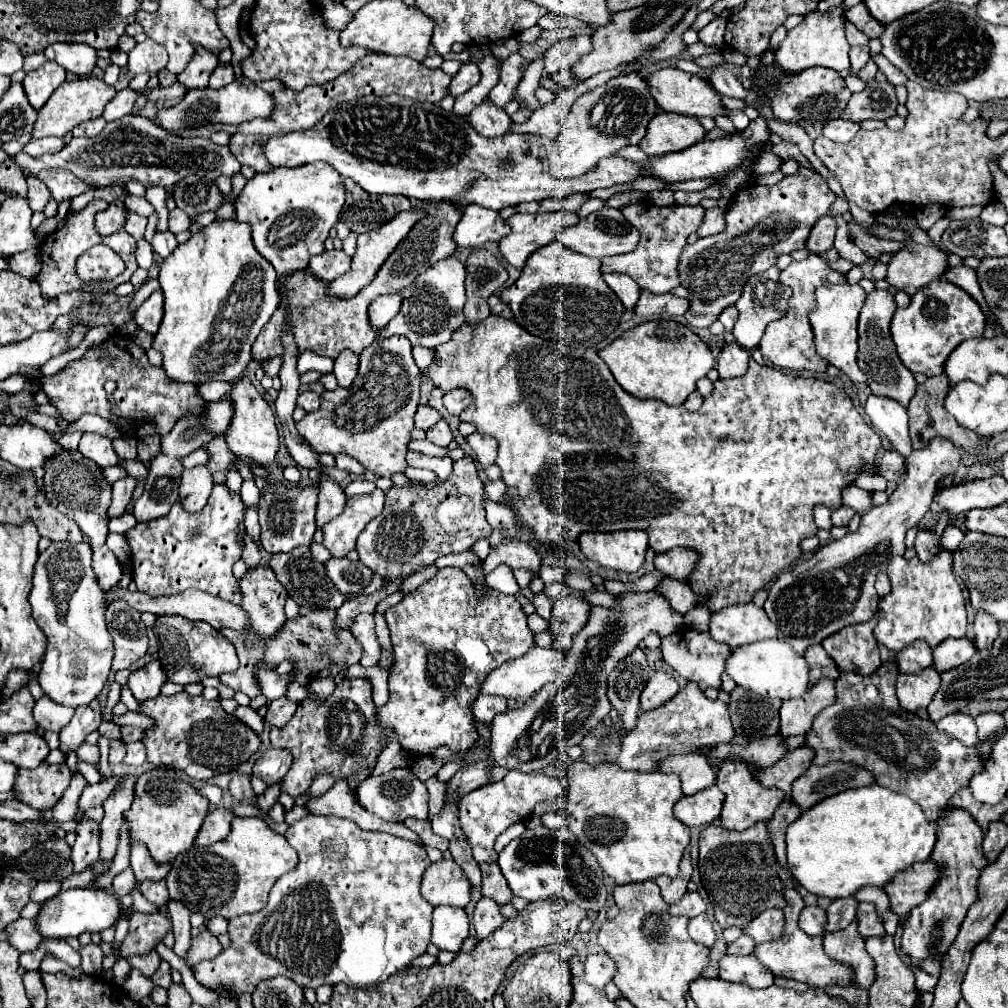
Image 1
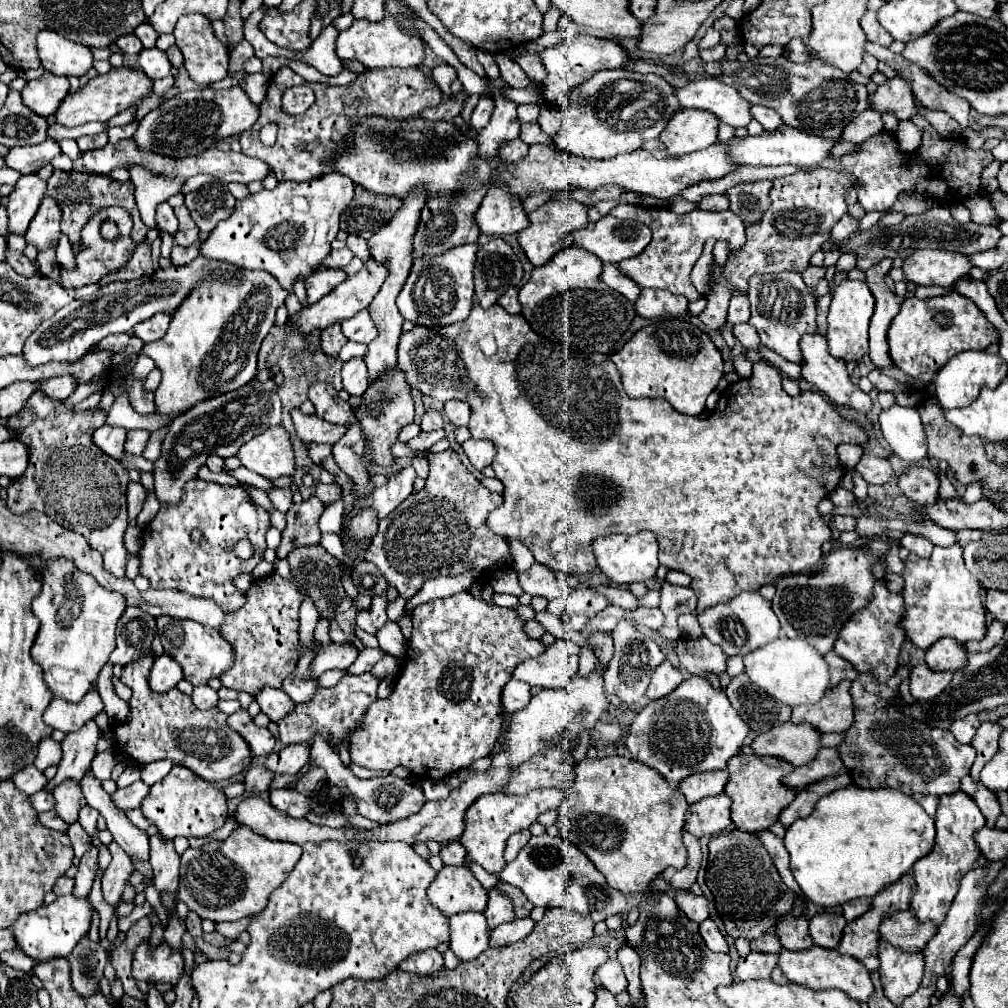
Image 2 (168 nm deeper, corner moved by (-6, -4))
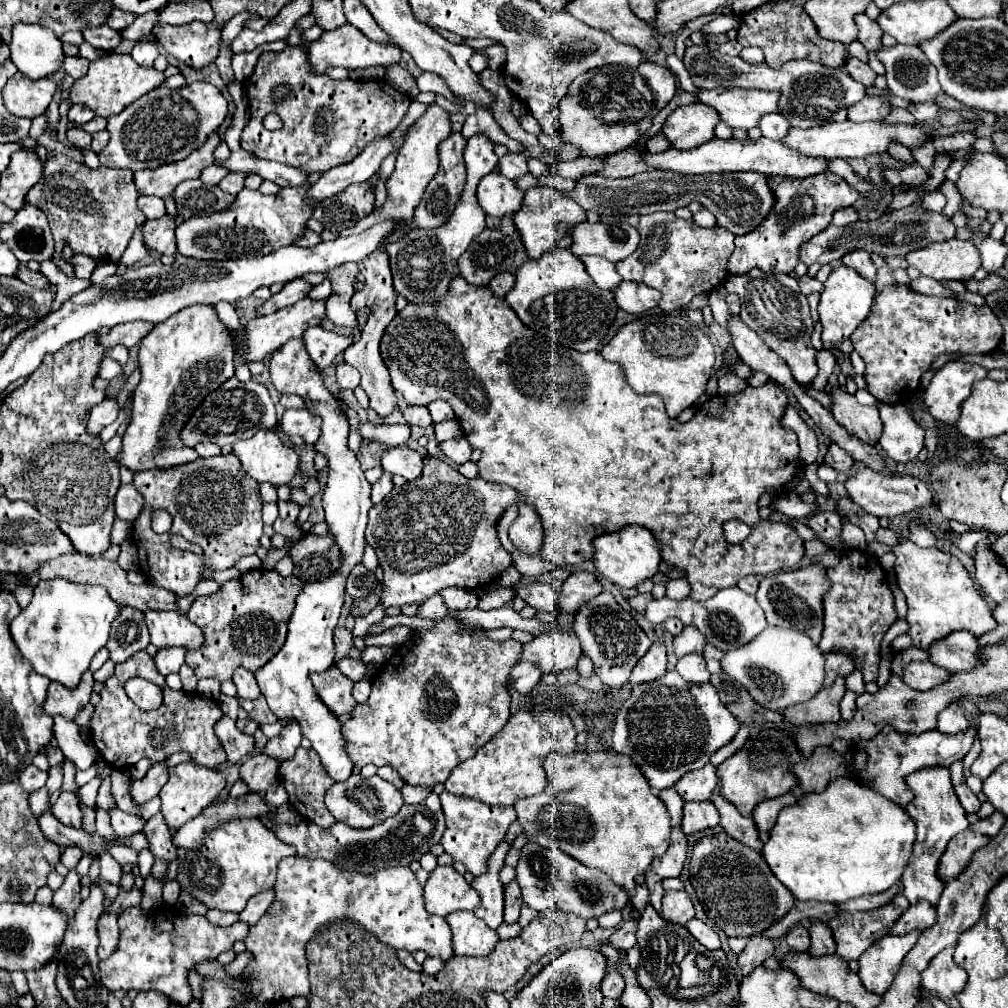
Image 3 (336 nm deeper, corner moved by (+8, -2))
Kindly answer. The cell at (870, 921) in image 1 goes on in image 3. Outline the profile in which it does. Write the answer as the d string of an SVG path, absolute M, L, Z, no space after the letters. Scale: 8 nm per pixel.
M918 902L916 906L910 906L894 924L890 934L908 934L912 930L926 930L936 924L936 908L932 908L928 902Z

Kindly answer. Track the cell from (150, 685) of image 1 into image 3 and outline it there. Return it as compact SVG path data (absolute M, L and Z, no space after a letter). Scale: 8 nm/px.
M164 648L164 650L158 650L158 654L154 656L154 664L156 664L156 670L162 674L162 676L168 676L168 674L174 674L180 670L180 666L184 664L184 650L180 648Z

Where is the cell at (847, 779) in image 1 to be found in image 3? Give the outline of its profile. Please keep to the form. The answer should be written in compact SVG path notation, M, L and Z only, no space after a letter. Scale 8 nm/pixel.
M790 792L790 794L782 794L780 798L772 798L772 800L764 800L760 802L760 806L756 806L752 818L758 826L760 832L764 830L772 830L776 818L778 818L778 812L780 808L788 808L788 806L794 806L798 802L798 798Z

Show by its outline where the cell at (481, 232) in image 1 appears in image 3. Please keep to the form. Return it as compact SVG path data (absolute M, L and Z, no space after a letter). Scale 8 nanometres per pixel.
M492 172L480 180L476 188L476 198L478 206L486 212L486 216L502 218L520 210L524 192L520 192L514 182L502 176L500 172Z

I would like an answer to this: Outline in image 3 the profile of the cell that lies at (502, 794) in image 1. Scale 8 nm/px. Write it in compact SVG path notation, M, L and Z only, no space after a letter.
M442 792L440 800L448 826L440 844L454 860L460 860L468 868L468 872L472 872L474 876L484 874L488 870L488 858L492 856L492 850L496 850L496 846L502 842L504 834L508 832L508 826L516 820L514 806L490 806L450 792Z

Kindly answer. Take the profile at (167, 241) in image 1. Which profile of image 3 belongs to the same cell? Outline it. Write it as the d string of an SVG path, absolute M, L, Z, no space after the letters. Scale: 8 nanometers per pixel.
M140 196L138 198L138 208L146 214L146 218L154 220L154 218L162 218L166 214L164 208L164 200L156 198L156 196Z

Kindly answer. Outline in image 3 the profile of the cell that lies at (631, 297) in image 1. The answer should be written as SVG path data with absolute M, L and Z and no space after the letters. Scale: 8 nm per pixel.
M582 256L580 258L586 266L586 272L594 280L594 284L602 290L616 290L616 286L622 282L620 274L616 272L614 264L600 256Z

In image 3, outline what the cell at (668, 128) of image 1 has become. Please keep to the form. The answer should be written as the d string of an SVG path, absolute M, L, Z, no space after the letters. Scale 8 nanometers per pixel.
M700 102L696 104L688 104L688 106L680 106L676 108L664 122L662 132L668 138L668 142L672 144L672 148L676 150L692 150L704 142L708 142L708 138L714 136L714 126L720 122L720 116L716 114L716 110L712 110L710 106L704 106Z

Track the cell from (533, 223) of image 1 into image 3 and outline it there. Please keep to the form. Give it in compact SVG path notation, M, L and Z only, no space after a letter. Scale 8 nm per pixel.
M536 186L524 194L524 204L514 214L514 226L522 238L522 244L526 248L528 258L536 260L542 254L546 254L548 250L570 248L572 228L578 222L582 222L584 218L586 218L584 210L576 202L572 202L572 198L568 198L568 196L564 196L558 190L548 188L548 186Z

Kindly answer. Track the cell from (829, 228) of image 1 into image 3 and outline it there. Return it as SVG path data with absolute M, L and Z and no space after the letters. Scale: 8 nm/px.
M840 208L834 212L834 218L832 218L832 224L836 226L848 226L852 222L858 220L858 214L854 208Z

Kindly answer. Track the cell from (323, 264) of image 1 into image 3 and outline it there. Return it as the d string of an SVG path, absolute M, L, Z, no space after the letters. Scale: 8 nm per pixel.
M296 278L292 282L288 282L278 294L274 294L268 302L264 302L264 306L258 310L260 314L272 314L280 308L286 308L286 306L292 306L294 302L298 302L300 298L306 298L308 292L312 290L312 284L308 284L306 280L302 278Z

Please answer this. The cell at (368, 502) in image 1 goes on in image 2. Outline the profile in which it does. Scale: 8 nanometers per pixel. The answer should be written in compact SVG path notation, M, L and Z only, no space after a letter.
M406 466L404 470L390 474L384 486L376 488L374 496L370 498L370 504L378 510L380 518L386 518L404 498L408 498L412 494L414 480L416 480L414 468Z

